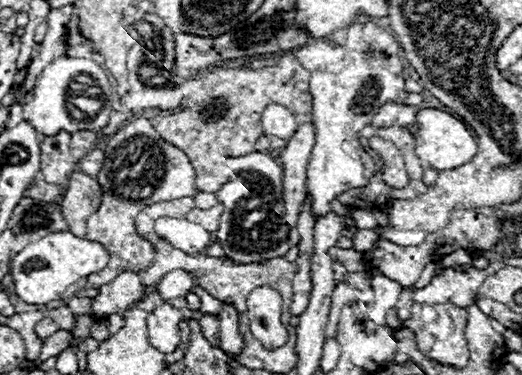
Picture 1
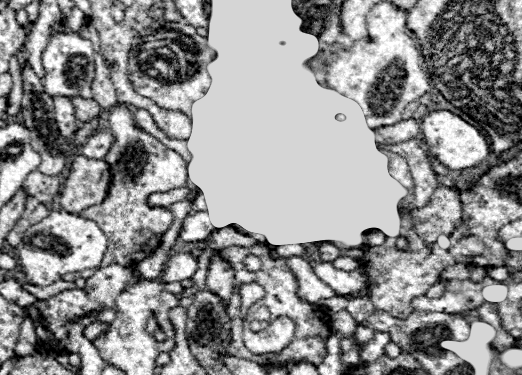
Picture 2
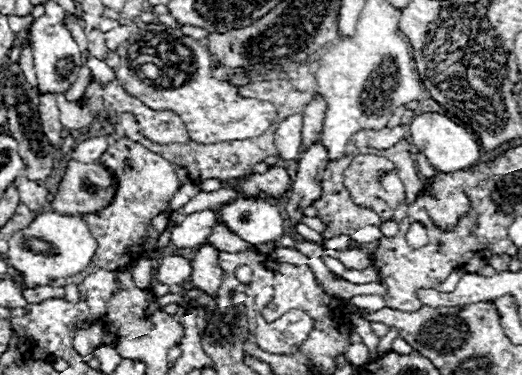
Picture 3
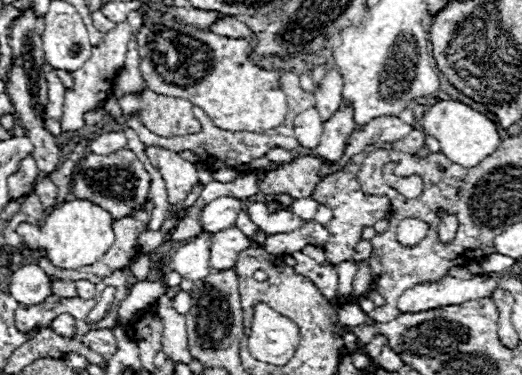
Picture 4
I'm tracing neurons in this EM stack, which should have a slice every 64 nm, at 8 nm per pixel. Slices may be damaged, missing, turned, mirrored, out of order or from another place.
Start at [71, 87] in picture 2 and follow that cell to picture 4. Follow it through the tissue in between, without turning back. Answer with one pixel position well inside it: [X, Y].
[67, 47]

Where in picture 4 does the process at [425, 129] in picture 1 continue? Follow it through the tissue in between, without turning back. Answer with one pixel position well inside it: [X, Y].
[466, 137]

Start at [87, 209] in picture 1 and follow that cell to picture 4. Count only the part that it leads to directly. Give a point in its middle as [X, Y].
[118, 182]

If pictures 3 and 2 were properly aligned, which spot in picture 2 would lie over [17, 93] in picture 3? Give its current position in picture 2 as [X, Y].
[29, 88]

